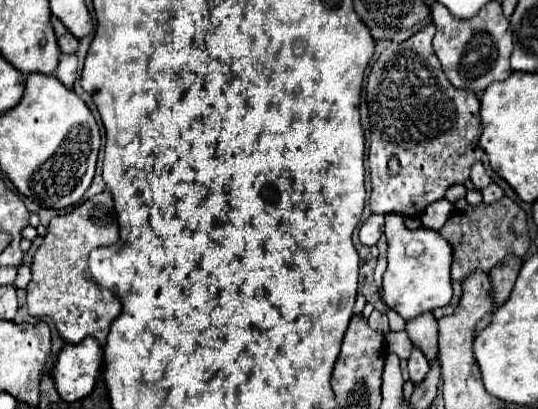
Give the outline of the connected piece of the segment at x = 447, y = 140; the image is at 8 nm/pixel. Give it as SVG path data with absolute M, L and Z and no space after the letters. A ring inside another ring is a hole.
M434 24L418 30L404 42L390 44L378 60L372 64L366 78L366 102L368 102L368 120L370 120L370 208L374 214L404 214L404 216L420 216L430 202L444 198L444 192L452 184L464 184L470 176L470 168L474 162L484 158L484 150L478 144L478 136L482 132L480 126L480 102L474 92L454 88L432 50ZM396 156L400 170L398 174L390 174L388 160Z

